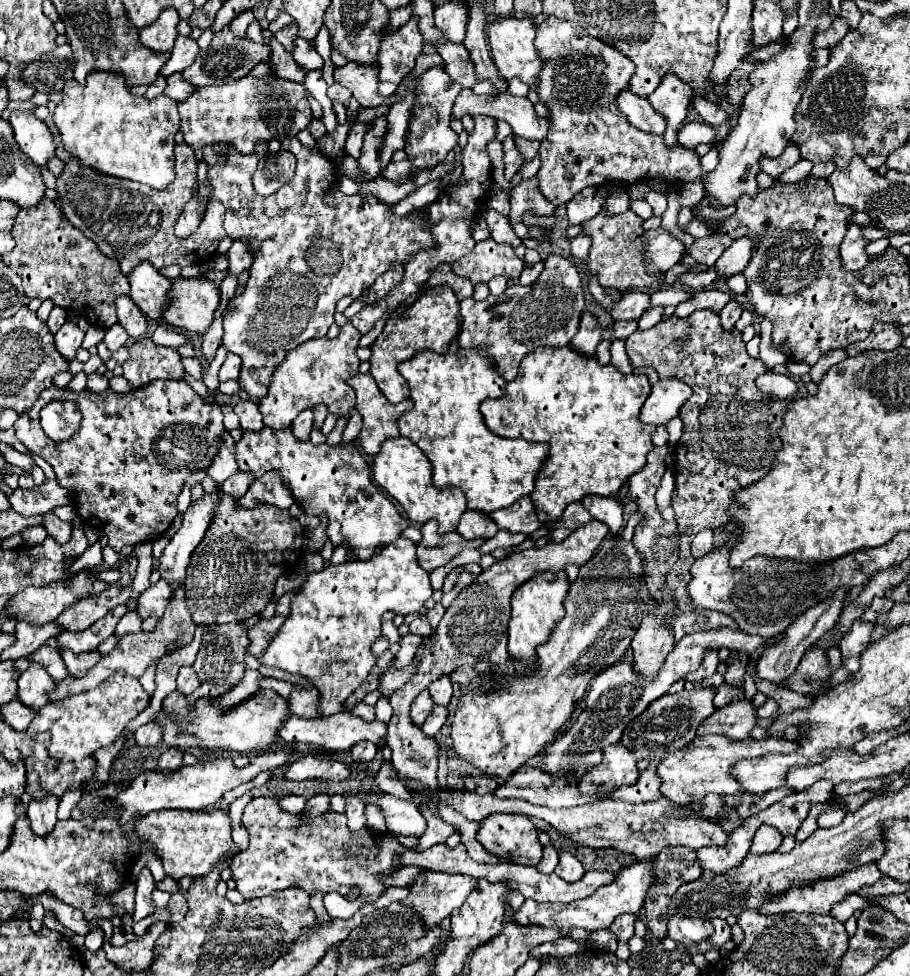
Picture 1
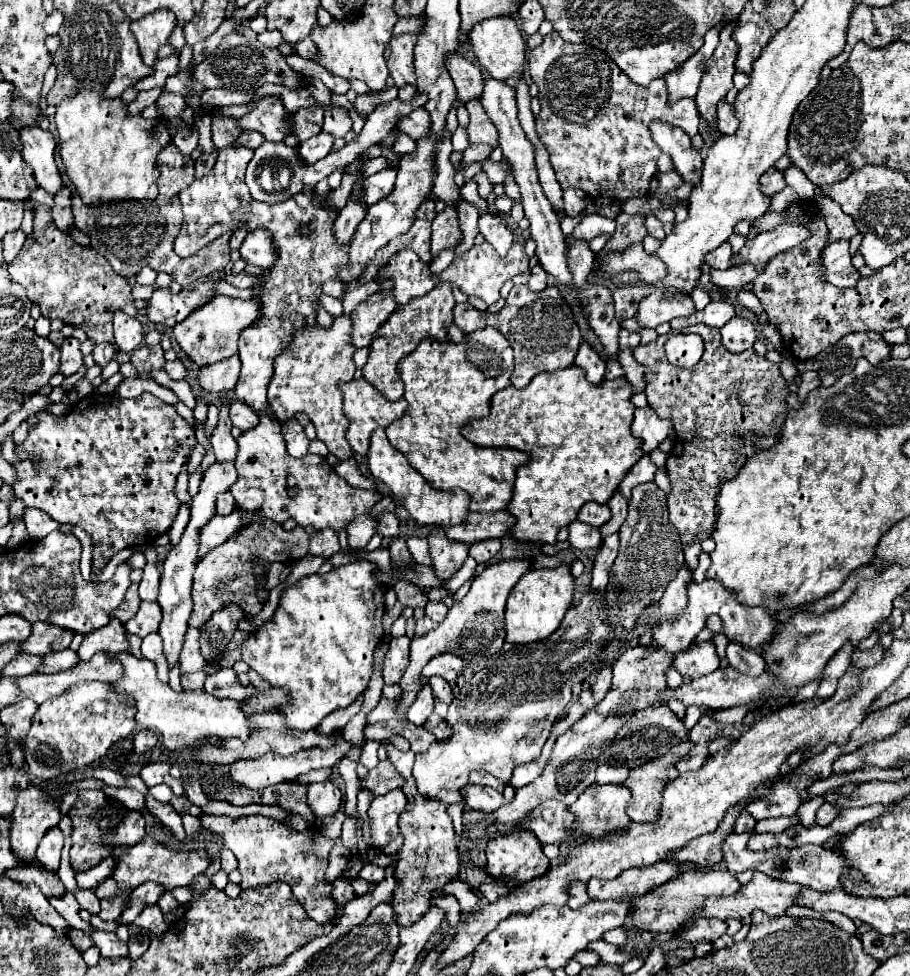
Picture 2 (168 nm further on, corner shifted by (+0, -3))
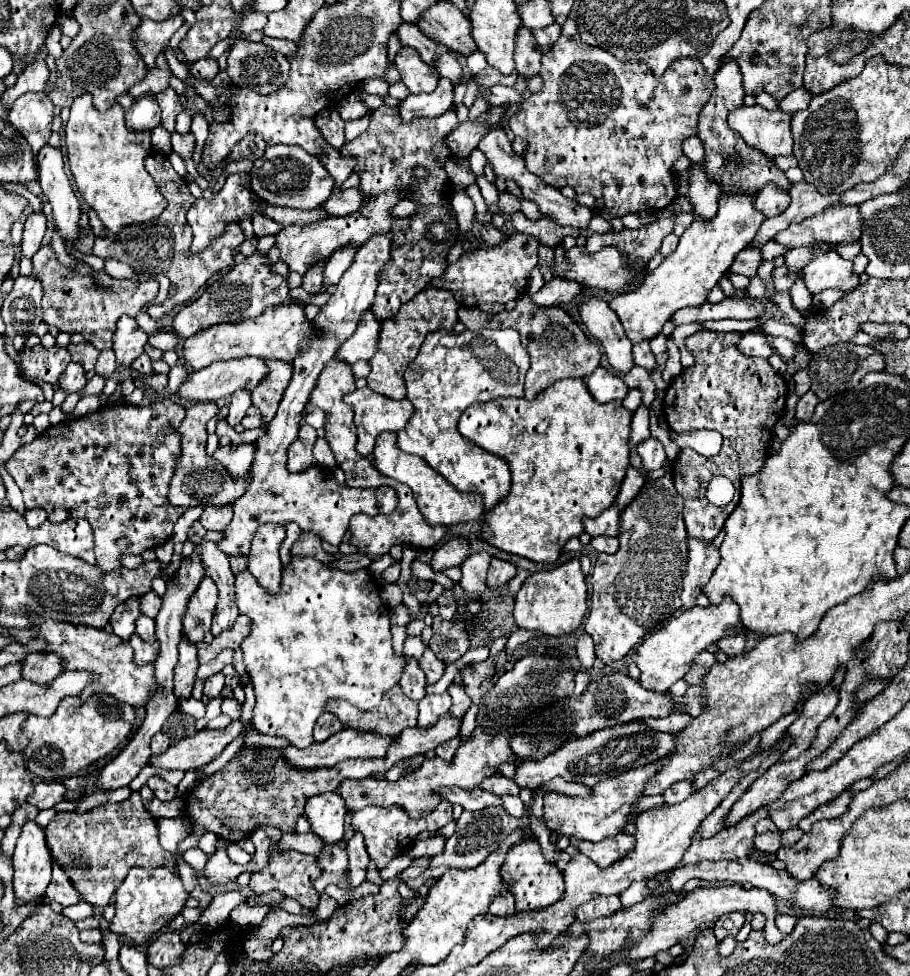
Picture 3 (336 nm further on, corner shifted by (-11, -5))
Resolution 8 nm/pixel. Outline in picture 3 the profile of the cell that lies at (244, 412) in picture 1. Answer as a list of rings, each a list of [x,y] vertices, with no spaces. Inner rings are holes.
[[[249,407],[249,409],[247,409],[247,415],[245,415],[243,421],[241,421],[241,425],[243,425],[245,429],[263,427],[263,419],[261,419],[261,415],[259,415],[259,409],[257,409],[257,407]]]

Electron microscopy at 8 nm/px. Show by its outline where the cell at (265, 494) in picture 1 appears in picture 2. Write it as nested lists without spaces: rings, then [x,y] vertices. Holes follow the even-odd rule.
[[[238,509],[232,511],[228,517],[212,517],[202,529],[200,529],[200,541],[198,541],[198,559],[200,561],[210,549],[214,549],[216,545],[222,545],[224,541],[228,541],[232,537],[232,533],[236,533],[236,529],[240,527],[240,521],[244,521],[244,513],[240,513]]]

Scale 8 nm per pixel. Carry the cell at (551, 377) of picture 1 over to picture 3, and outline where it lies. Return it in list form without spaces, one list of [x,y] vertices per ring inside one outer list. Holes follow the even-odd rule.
[[[561,379],[555,387],[547,387],[543,395],[531,401],[525,397],[499,397],[481,405],[471,405],[459,419],[459,431],[481,449],[507,459],[511,469],[511,493],[485,513],[481,539],[531,561],[557,561],[563,545],[583,533],[581,519],[597,517],[615,503],[629,467],[631,417],[633,413],[625,409],[621,401],[597,403],[583,379]]]

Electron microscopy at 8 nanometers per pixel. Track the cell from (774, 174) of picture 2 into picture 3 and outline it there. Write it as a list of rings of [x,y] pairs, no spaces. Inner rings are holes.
[[[767,183],[767,187],[763,187],[763,191],[759,191],[757,199],[755,199],[755,207],[759,211],[763,211],[767,217],[775,217],[779,213],[783,213],[791,203],[791,197],[787,191],[775,187],[773,183]]]

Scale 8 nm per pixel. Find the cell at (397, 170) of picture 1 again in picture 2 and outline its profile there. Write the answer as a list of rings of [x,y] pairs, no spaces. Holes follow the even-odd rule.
[[[386,167],[380,173],[366,177],[362,183],[360,201],[370,207],[376,201],[388,197],[388,193],[392,193],[392,189],[394,189],[394,181],[396,181],[396,169],[392,169],[392,167]]]

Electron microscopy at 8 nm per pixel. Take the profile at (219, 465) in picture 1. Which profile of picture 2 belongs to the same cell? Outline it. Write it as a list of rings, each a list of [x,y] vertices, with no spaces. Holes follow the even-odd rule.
[[[224,397],[222,407],[220,407],[220,421],[218,421],[218,427],[214,429],[214,435],[210,441],[212,449],[216,453],[216,461],[234,461],[236,459],[236,439],[230,435],[232,423],[228,417],[230,403],[232,403],[232,399]]]

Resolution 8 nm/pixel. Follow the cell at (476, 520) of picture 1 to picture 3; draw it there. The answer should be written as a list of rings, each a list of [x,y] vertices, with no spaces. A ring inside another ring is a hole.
[[[493,557],[489,571],[487,571],[487,585],[501,585],[501,583],[509,581],[511,577],[515,577],[515,565]]]

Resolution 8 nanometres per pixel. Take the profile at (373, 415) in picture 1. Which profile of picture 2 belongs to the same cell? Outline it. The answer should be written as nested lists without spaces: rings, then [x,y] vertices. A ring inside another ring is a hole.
[[[364,379],[358,381],[350,381],[344,383],[342,387],[344,393],[344,415],[348,417],[348,431],[346,431],[346,439],[350,443],[350,447],[354,449],[354,453],[358,455],[366,455],[368,453],[368,445],[370,445],[370,433],[376,427],[388,427],[392,421],[400,419],[406,411],[406,401],[400,399],[396,403],[388,401],[380,391],[376,391],[370,383],[366,383]]]

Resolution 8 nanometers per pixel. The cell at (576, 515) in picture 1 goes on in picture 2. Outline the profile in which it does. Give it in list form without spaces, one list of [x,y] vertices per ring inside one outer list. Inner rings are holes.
[[[572,521],[568,529],[570,529],[568,541],[574,549],[596,549],[602,543],[600,531],[592,525],[584,525],[582,521]]]

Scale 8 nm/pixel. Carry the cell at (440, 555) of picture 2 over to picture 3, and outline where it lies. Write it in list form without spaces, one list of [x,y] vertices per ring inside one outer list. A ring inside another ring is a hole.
[[[481,551],[481,553],[475,553],[475,555],[471,555],[471,557],[467,557],[461,565],[459,565],[459,569],[461,569],[461,573],[463,573],[463,577],[461,577],[461,587],[467,591],[467,593],[479,593],[479,595],[483,595],[485,593],[485,587],[487,587],[487,583],[485,583],[485,575],[487,575],[487,567],[489,567],[489,561],[491,561],[491,555],[489,553],[485,553],[485,551]]]

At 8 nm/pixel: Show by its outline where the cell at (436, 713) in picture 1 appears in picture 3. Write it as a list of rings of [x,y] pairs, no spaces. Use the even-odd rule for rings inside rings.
[[[455,737],[455,739],[449,739],[447,743],[441,743],[437,749],[435,749],[435,753],[441,757],[441,759],[445,759],[447,763],[453,759],[453,755],[455,755],[455,751],[457,751],[457,747],[459,747],[459,743],[461,743],[461,737]]]

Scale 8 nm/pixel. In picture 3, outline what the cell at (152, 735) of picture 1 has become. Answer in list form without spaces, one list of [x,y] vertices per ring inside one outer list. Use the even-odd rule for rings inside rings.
[[[161,731],[151,739],[151,751],[153,751],[153,755],[161,755],[163,751],[167,751],[169,745],[171,745],[169,735],[165,735],[165,733],[161,733]]]

